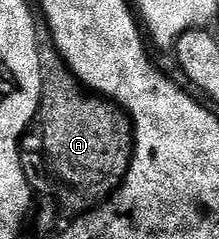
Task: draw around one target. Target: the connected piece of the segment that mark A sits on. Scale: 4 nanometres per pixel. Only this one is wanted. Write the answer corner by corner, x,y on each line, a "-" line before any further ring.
51,41
40,42
38,47
40,49
41,93
37,126
39,125
41,129
43,139
41,151
54,179
61,177
65,181
65,195
61,195
61,215
69,217
69,215
93,205
121,177
121,173
127,165
127,159
129,159
129,152
133,150
132,120
116,104
102,99
100,96
86,93
82,84
69,72
69,67
62,61
61,55

